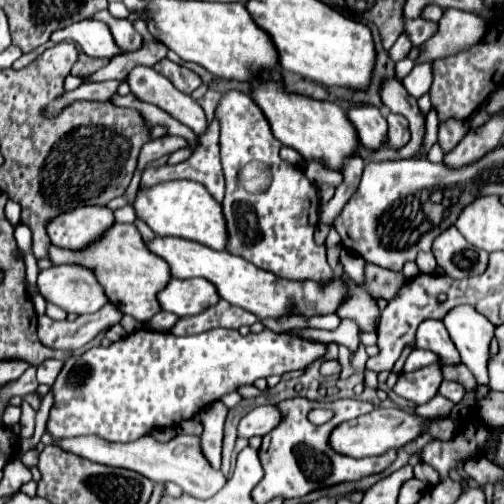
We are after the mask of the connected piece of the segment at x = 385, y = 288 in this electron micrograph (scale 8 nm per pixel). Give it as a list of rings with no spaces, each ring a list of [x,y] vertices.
[[[366,264],[366,290],[372,296],[382,296],[388,300],[388,296],[396,296],[400,290],[400,284],[404,284],[404,276],[400,272],[388,272],[384,268],[376,268],[374,264]]]

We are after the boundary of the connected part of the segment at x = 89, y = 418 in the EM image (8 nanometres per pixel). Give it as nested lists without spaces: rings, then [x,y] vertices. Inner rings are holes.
[[[216,328],[196,336],[174,336],[170,332],[156,330],[136,330],[126,338],[114,342],[112,346],[98,346],[86,350],[78,358],[64,362],[62,372],[56,378],[54,406],[48,418],[48,432],[56,438],[68,436],[88,436],[96,434],[110,442],[132,442],[142,438],[148,430],[178,426],[190,420],[206,404],[218,400],[220,396],[234,392],[242,384],[252,384],[258,378],[268,378],[272,374],[286,374],[292,370],[302,370],[314,360],[326,354],[324,342],[314,342],[300,338],[296,334],[276,334],[272,330],[262,330],[260,334],[240,336],[238,330]]]

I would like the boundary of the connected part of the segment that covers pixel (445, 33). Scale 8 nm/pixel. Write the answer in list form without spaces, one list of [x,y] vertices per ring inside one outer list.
[[[446,10],[438,24],[438,32],[420,46],[420,56],[414,62],[432,62],[468,48],[484,36],[484,30],[486,24],[478,16],[462,10]]]

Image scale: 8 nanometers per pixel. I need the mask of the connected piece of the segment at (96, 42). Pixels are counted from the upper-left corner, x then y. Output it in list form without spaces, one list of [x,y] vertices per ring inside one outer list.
[[[82,20],[70,24],[68,28],[52,32],[50,40],[56,44],[62,40],[70,40],[78,44],[86,56],[92,58],[114,58],[118,54],[124,54],[124,50],[116,46],[108,26],[98,20]]]

